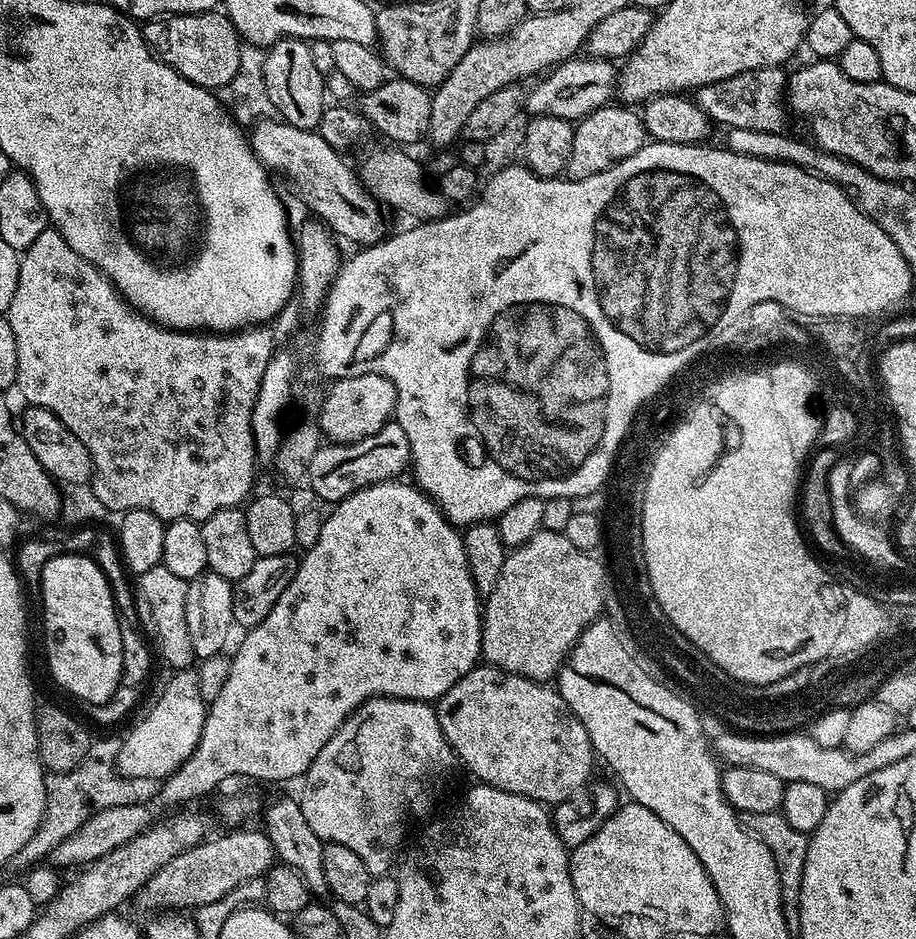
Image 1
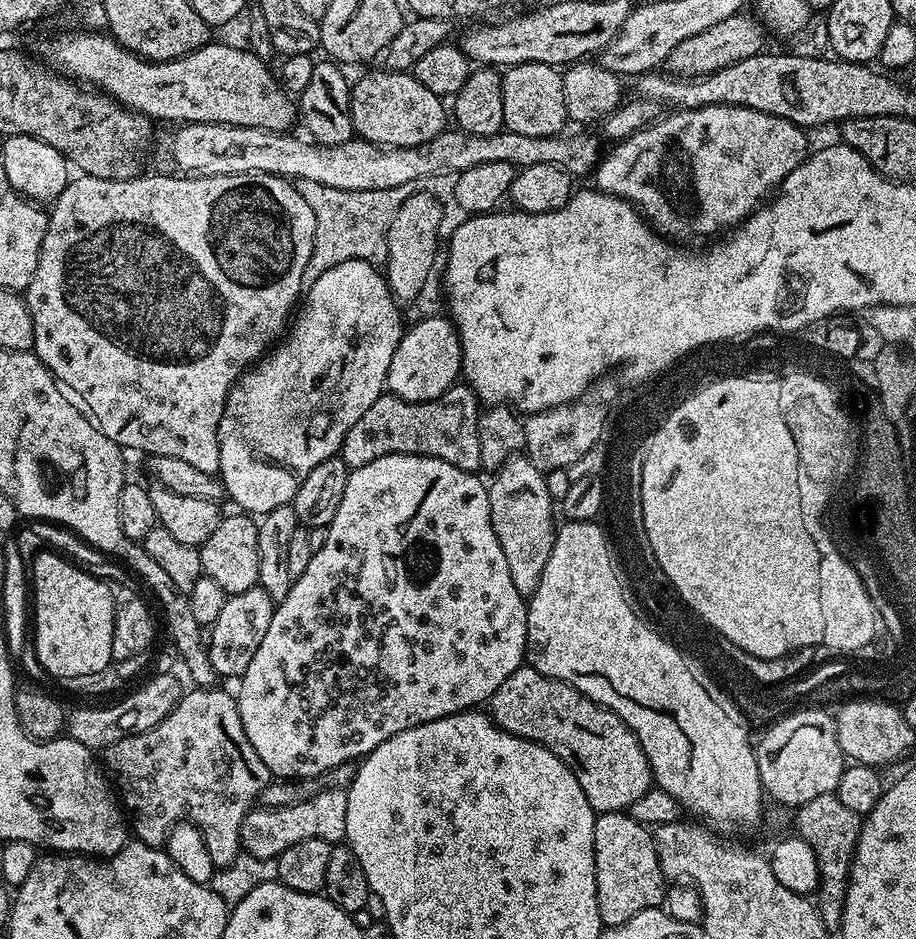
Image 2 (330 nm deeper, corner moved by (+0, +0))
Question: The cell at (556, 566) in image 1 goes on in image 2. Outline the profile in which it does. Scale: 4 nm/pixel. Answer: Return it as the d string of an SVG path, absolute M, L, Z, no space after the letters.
M524 454L511 456L502 467L496 469L491 480L487 490L490 518L494 534L498 534L498 546L502 546L502 554L506 554L510 578L514 581L518 594L531 598L542 578L546 558L550 558L558 527L558 520L552 517L554 496L552 500L552 492L548 489L549 481L545 473L538 471Z

